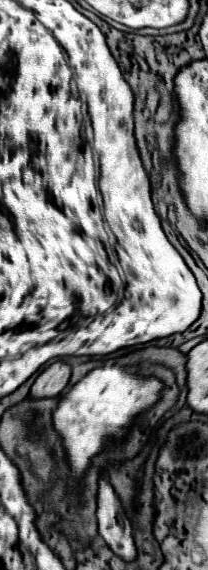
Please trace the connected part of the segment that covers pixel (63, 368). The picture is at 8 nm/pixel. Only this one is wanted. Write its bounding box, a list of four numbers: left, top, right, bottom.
[29,361,71,399]

